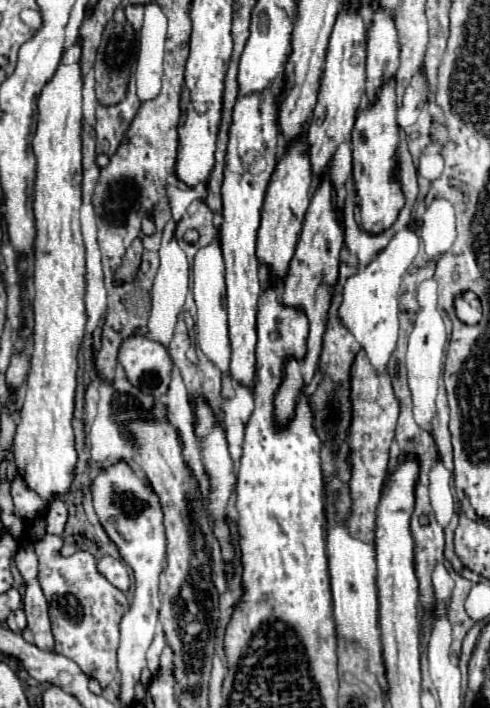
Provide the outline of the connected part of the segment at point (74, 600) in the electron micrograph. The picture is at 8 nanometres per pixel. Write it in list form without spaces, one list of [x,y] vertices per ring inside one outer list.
[[[46,534],[36,542],[36,556],[40,560],[38,582],[48,600],[48,614],[52,624],[52,634],[56,640],[56,652],[74,660],[82,672],[96,678],[102,688],[106,688],[118,674],[116,670],[116,650],[120,640],[120,620],[128,612],[128,600],[122,590],[112,586],[98,570],[96,560],[90,552],[78,550],[76,554],[64,558],[60,556],[62,538]]]

